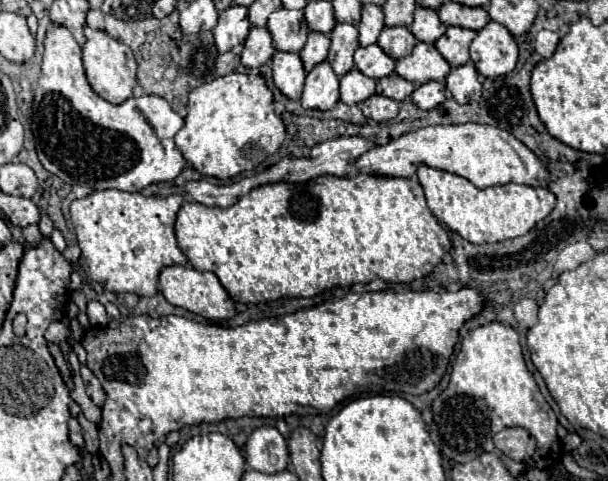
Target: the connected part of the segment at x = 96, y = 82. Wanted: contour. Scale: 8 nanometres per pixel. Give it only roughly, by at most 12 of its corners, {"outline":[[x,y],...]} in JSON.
{"outline":[[86,26],[84,70],[112,104],[128,100],[136,60],[126,44]]}

